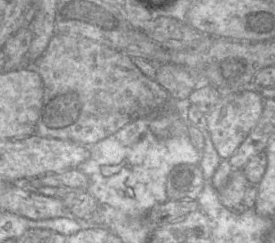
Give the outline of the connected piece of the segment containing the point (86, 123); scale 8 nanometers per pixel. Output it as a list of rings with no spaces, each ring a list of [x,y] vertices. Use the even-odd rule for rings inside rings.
[[[56,33],[34,67],[44,86],[43,104],[35,131],[43,137],[68,140],[89,147],[136,119],[151,118],[172,107],[169,93],[156,80],[143,74],[131,57],[82,36]]]

